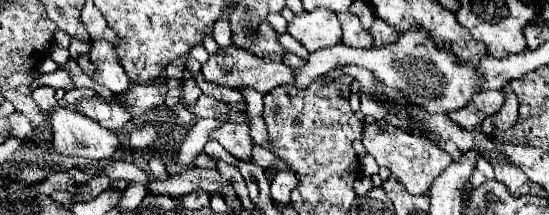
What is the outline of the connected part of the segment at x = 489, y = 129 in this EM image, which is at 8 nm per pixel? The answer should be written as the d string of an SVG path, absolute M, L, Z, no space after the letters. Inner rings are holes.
M508 84L504 86L504 92L506 92L506 102L504 102L502 110L498 114L488 116L482 122L482 132L486 136L496 136L496 134L500 134L504 130L510 130L516 124L516 118L518 118L518 100L516 100L516 96L514 96L514 92L510 90Z

